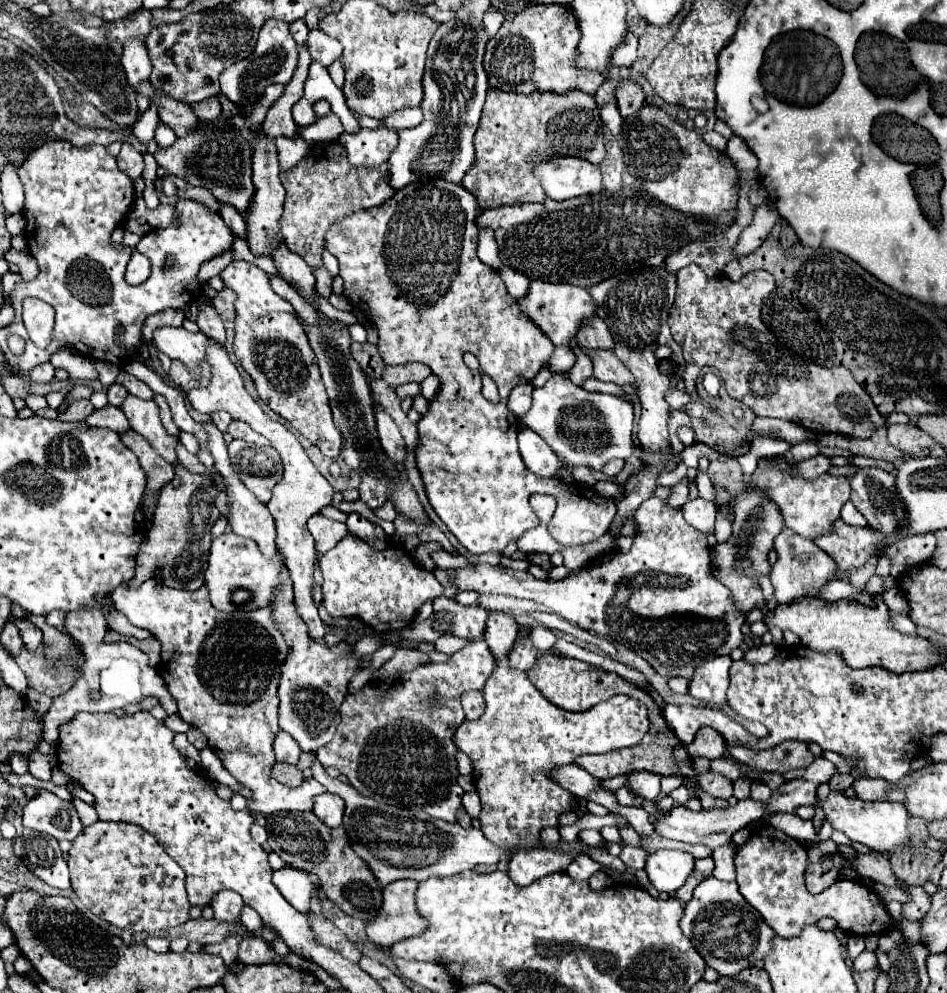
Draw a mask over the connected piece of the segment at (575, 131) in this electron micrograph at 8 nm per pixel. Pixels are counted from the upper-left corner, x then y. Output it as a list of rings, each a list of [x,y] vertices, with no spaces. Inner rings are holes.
[[[490,89],[482,119],[474,137],[476,145],[476,165],[466,173],[464,187],[474,193],[478,199],[480,209],[488,207],[500,207],[500,205],[514,205],[524,201],[544,201],[546,193],[540,185],[540,181],[534,177],[532,169],[536,163],[546,161],[552,155],[576,155],[590,163],[602,163],[606,157],[604,149],[604,123],[600,119],[600,109],[594,101],[594,95],[582,93],[578,89],[570,93],[532,93],[532,95],[520,95],[520,93],[506,93],[498,89]]]

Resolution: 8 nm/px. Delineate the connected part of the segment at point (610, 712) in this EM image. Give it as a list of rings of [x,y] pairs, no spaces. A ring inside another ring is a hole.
[[[490,611],[484,641],[488,643],[490,651],[496,657],[496,669],[484,687],[486,711],[476,721],[462,721],[462,725],[458,727],[458,731],[454,735],[454,743],[474,763],[472,775],[474,775],[476,789],[478,789],[480,801],[482,801],[482,811],[480,811],[478,819],[480,819],[480,829],[484,831],[484,835],[502,847],[512,847],[512,845],[514,847],[516,845],[532,847],[534,841],[540,839],[540,829],[544,829],[548,825],[558,827],[560,813],[572,809],[570,801],[574,799],[574,795],[568,793],[566,789],[562,789],[558,783],[554,783],[548,777],[550,769],[554,769],[556,765],[574,763],[576,757],[586,755],[586,753],[608,753],[612,749],[638,745],[640,739],[648,733],[650,721],[648,721],[646,705],[632,697],[626,697],[626,695],[614,695],[612,699],[602,701],[602,703],[594,705],[592,709],[580,711],[580,713],[564,711],[564,709],[552,705],[530,683],[526,673],[514,671],[506,665],[508,653],[514,645],[516,635],[518,635],[518,623],[514,621],[514,617],[510,617],[506,613]]]

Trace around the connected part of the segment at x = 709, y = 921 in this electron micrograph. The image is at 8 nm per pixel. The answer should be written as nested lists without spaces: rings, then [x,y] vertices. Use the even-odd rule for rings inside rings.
[[[716,877],[704,879],[694,889],[694,897],[684,907],[680,929],[720,975],[736,975],[756,959],[764,959],[770,951],[770,939],[774,937],[774,931],[762,921],[762,915],[744,901],[736,881],[720,881]]]

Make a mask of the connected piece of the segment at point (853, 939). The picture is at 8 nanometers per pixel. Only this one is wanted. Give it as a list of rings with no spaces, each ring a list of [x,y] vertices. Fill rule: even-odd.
[[[850,935],[850,939],[848,939],[848,957],[854,959],[854,957],[858,957],[862,951],[864,951],[864,937],[860,937],[860,935]]]

